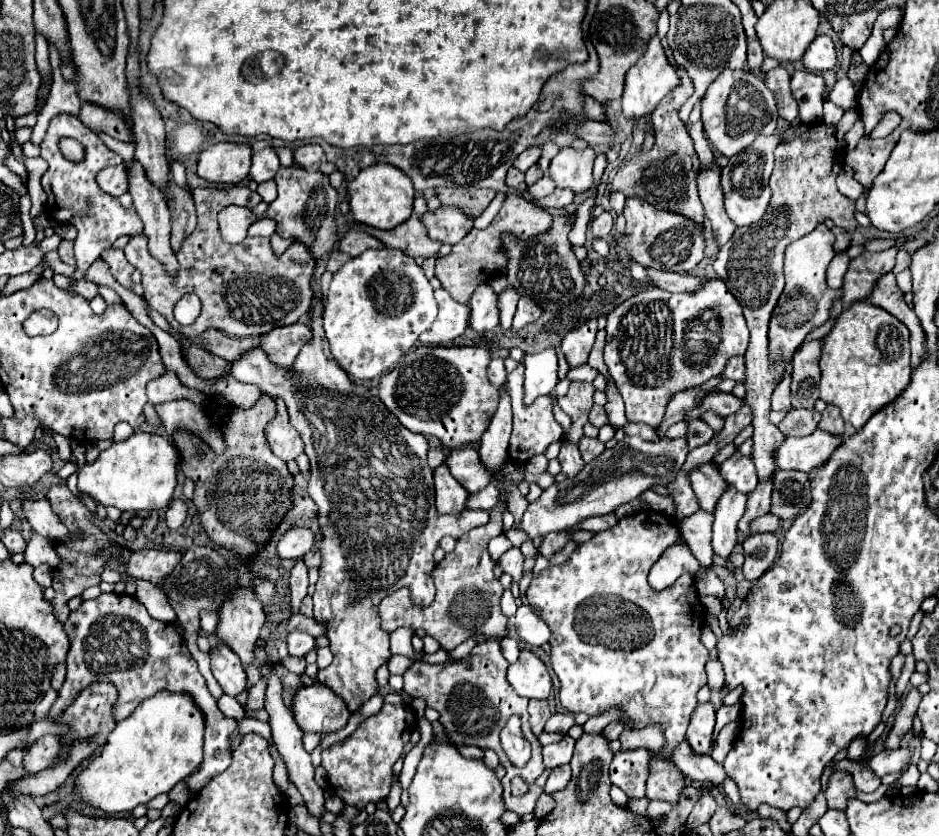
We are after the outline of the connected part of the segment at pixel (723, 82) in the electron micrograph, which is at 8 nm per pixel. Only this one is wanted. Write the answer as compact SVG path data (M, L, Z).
M725 68L719 78L707 88L701 102L701 120L707 138L727 158L745 150L757 136L773 134L777 126L777 108L771 90L761 78L743 70Z

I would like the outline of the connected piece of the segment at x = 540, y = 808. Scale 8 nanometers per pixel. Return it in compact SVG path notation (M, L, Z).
M541 794L537 804L535 804L535 810L533 810L533 816L537 820L541 820L545 814L549 814L553 810L553 798L549 794Z

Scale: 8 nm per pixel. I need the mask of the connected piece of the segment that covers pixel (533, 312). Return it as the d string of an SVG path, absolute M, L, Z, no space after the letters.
M521 296L519 304L517 304L517 312L515 312L515 318L513 318L513 330L519 330L523 328L525 324L537 320L541 316L541 306L533 300L533 298L525 298Z

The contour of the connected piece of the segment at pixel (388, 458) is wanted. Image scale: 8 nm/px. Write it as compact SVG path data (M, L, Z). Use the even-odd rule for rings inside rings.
M313 290L313 304L311 304L311 310L309 310L313 338L301 348L301 352L299 352L299 356L295 358L295 362L293 362L289 368L277 368L277 366L273 366L273 364L269 362L269 358L265 358L263 352L251 350L251 352L243 354L239 360L235 360L235 362L231 364L231 376L233 376L235 380L239 380L239 382L247 382L247 384L259 386L261 392L265 392L265 394L283 398L285 404L287 404L289 416L291 416L289 420L291 420L291 424L299 430L299 434L301 434L301 438L303 438L303 442L305 442L305 454L307 454L309 460L311 460L311 490L309 490L309 494L311 494L311 498L315 500L315 504L319 506L319 530L321 530L321 538L323 538L323 540L319 542L321 556L323 556L323 564L321 564L321 568L319 568L319 580L317 580L317 588L315 588L315 594L313 594L313 602L315 602L315 620L327 624L325 636L329 638L329 648L331 648L331 652L333 652L333 662L331 662L325 670L319 670L317 682L323 684L323 686L327 686L329 690L333 690L339 698L343 698L343 702L347 704L347 708L349 708L351 712L357 712L373 694L377 694L379 684L377 684L377 680L375 680L375 670L391 658L389 640L387 640L389 634L381 628L381 616L379 616L379 612L377 612L379 602L381 602L387 594L393 594L397 588L403 588L403 586L409 586L411 596L413 596L415 602L419 602L419 604L431 602L433 596L435 596L435 586L433 586L433 582L431 582L431 572L433 572L433 568L435 568L433 552L435 552L435 548L439 546L439 540L441 540L443 536L447 536L447 534L451 534L451 536L463 536L463 534L469 532L471 528L485 524L485 522L489 520L489 514L487 514L487 510L463 510L463 514L447 514L447 516L437 514L437 508L435 508L435 494L433 494L433 486L431 486L431 484L433 484L433 470L431 470L429 464L427 464L427 450L429 450L427 438L425 438L423 434L413 434L413 432L409 432L409 430L407 430L405 426L401 426L401 422L385 408L385 404L379 400L379 396L377 396L373 390L369 390L369 388L365 388L365 386L361 386L361 384L355 384L355 382L351 382L351 380L347 378L347 374L343 372L343 368L335 362L335 358L333 358L331 352L329 352L327 338L325 338L325 334L323 334L321 316L323 316L321 294L319 294L317 290ZM345 540L351 540L349 546L355 546L355 548L361 546L361 554L365 554L365 572L359 574L359 576L361 576L361 582L359 582L359 584L355 582L355 586L357 586L355 592L351 590L351 584L353 584L353 578L355 578L355 576L353 576L355 562L353 562L353 556L349 554L349 548L345 548Z

